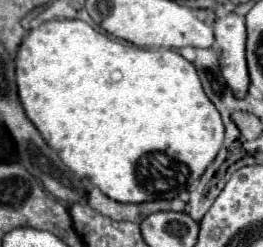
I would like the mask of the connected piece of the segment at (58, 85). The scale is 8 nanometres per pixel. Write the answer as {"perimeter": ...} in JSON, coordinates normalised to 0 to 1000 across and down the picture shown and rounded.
{"perimeter":[[[190,81],[129,113],[84,170],[68,243],[61,243],[61,340],[68,340],[68,389],[76,413],[99,445],[99,470],[122,486],[122,502],[152,526],[160,559],[213,607],[236,640],[236,656],[304,721],[335,721],[342,745],[373,753],[411,802],[460,822],[540,822],[570,810],[654,810],[684,777],[700,777],[730,737],[745,737],[791,664],[821,640],[829,607],[844,599],[852,575],[852,502],[837,478],[837,453],[821,429],[791,405],[791,389],[768,364],[768,332],[745,300],[745,275],[730,251],[692,235],[669,202],[608,194],[608,202],[563,202],[563,194],[525,194],[494,178],[464,178],[449,162],[411,154],[403,138],[365,130],[342,97],[312,81]]]}

